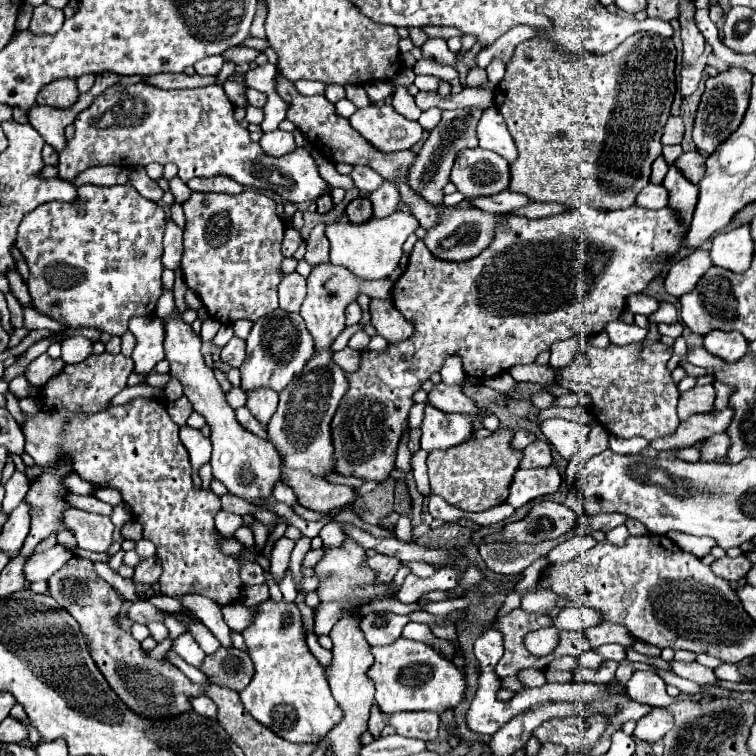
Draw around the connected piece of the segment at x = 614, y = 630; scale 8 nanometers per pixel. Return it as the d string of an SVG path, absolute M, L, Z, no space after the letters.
M604 622L596 628L590 628L590 630L584 630L584 634L588 636L588 640L592 640L592 648L596 646L602 646L602 644L610 644L610 642L616 642L620 646L632 646L634 644L634 638L630 634L630 630L622 624L612 624L612 622Z

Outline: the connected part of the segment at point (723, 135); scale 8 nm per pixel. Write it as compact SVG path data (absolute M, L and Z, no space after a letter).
M734 66L706 80L706 92L702 94L696 122L694 122L694 132L692 132L692 138L700 152L708 152L708 154L714 152L716 146L722 144L740 126L742 116L748 108L750 88L752 88L752 74L744 68L734 68Z

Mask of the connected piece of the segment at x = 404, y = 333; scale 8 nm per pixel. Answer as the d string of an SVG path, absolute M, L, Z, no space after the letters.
M372 300L370 314L372 314L372 326L388 342L408 340L408 336L412 336L414 332L414 326L394 308L390 300Z

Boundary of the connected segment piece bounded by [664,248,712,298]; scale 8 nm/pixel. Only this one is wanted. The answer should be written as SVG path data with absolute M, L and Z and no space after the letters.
M694 250L690 256L674 262L666 274L666 292L674 296L688 294L696 282L702 278L702 274L712 266L710 250Z

